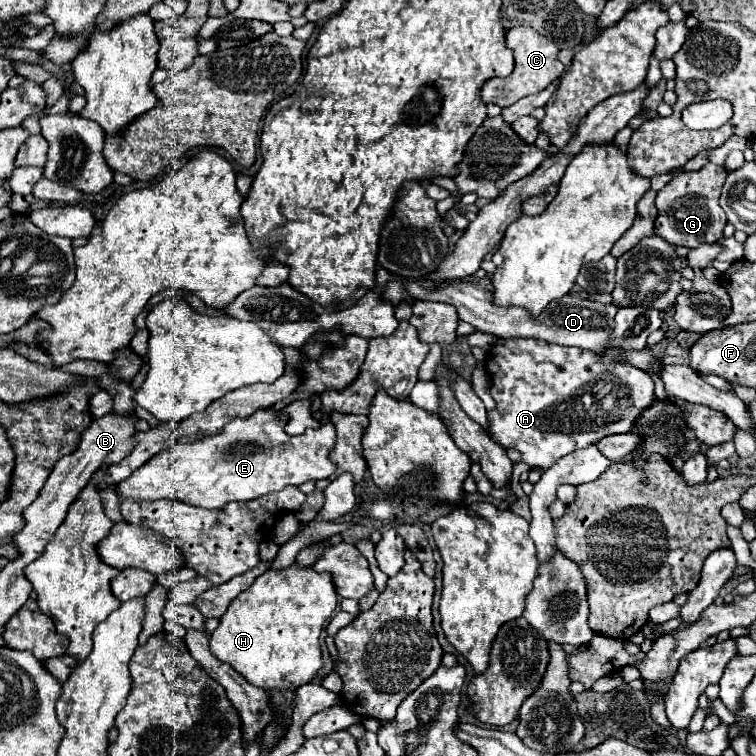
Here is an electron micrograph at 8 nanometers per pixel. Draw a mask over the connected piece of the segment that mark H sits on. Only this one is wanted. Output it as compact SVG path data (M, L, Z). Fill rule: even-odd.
M296 563L284 571L266 571L254 585L240 593L220 617L220 625L210 633L210 651L222 663L228 663L236 673L240 673L248 683L270 691L296 689L310 683L322 669L320 653L320 633L326 621L330 621L334 609L338 607L338 595L332 577L326 573L316 573L312 567L298 567Z

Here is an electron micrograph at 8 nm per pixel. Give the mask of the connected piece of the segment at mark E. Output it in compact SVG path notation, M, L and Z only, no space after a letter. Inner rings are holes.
M264 409L248 417L248 429L242 429L240 419L230 421L226 429L218 435L204 437L200 441L178 441L178 445L166 453L160 453L158 457L150 459L142 469L134 471L126 481L118 483L116 491L120 501L124 499L138 499L138 501L156 501L156 499L170 499L170 501L182 501L188 505L204 507L204 509L220 509L230 501L252 501L262 495L282 491L286 485L302 485L306 481L318 481L328 479L334 475L334 463L328 459L330 451L336 443L336 433L331 419L322 414L318 429L306 429L304 435L288 435L284 433L286 417L276 415L274 409Z

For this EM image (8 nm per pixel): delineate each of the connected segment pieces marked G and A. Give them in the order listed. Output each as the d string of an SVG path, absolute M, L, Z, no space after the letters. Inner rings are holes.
M706 163L698 171L684 171L672 177L672 181L656 195L656 235L670 245L682 245L694 249L704 243L716 243L722 239L722 229L726 225L726 213L720 207L720 191L726 181L726 169Z
M500 339L488 354L486 363L491 379L490 393L496 401L496 409L488 411L486 433L504 449L516 449L522 453L524 463L536 469L548 469L560 457L588 447L606 435L628 433L640 413L656 401L654 381L642 369L632 369L626 363L604 363L594 351L578 347L562 347L536 339Z

